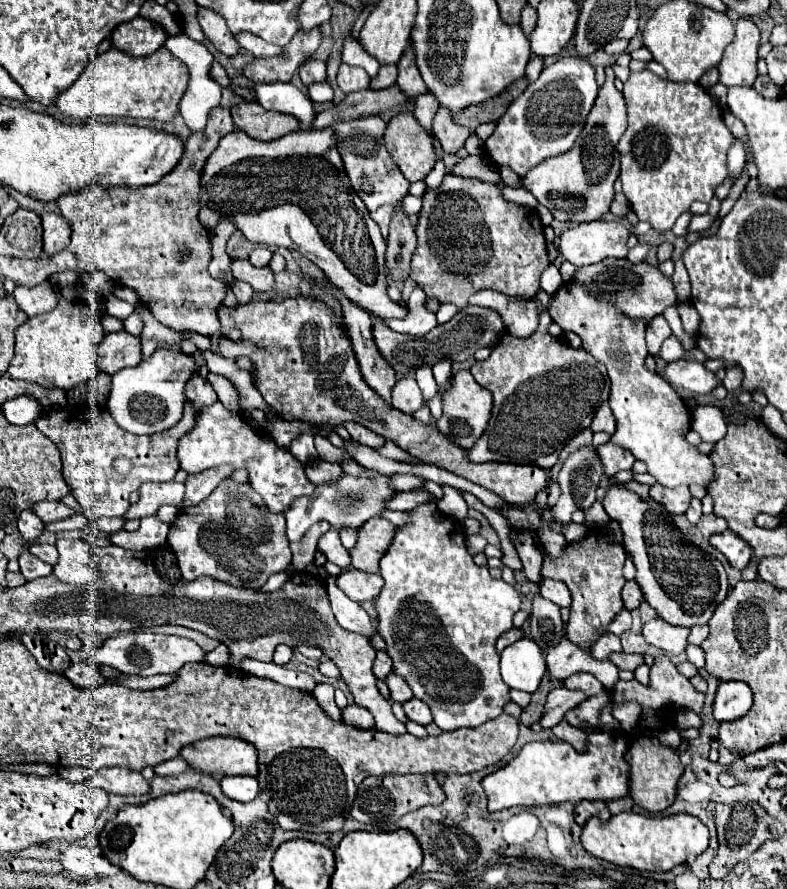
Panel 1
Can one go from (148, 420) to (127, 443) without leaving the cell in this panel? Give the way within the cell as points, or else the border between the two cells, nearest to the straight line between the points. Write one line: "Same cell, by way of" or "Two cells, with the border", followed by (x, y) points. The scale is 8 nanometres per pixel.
Two cells, with the border (106, 409), (113, 415), (115, 422), (123, 430), (139, 436), (151, 436), (151, 434), (168, 430), (179, 422), (186, 399)

